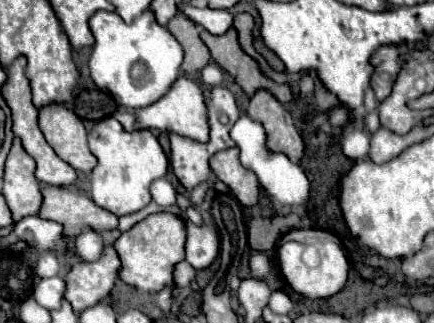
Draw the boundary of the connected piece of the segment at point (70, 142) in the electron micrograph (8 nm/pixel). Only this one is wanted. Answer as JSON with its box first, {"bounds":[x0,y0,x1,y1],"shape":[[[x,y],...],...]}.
{"bounds":[39,104,95,174],"shape":[[[63,104],[41,108],[39,128],[61,160],[85,174],[95,168],[95,156],[87,146],[87,130],[73,110]]]}

